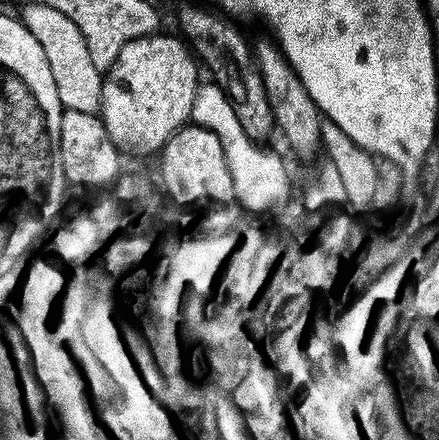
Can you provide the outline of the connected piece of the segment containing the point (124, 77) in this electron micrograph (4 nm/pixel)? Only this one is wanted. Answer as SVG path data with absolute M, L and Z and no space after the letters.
M160 35L139 36L137 40L126 42L126 46L122 46L118 58L104 76L99 115L117 149L125 153L126 151L159 153L164 143L179 128L189 123L196 88L202 83L202 77L196 73L198 60L191 47L183 39L175 40L172 36Z

